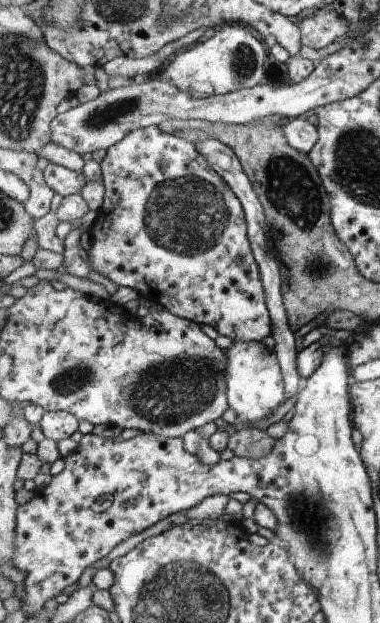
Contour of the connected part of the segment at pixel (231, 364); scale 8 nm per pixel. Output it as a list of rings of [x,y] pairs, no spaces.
[[[234,341],[225,350],[223,372],[230,407],[238,416],[237,420],[244,425],[273,417],[273,413],[285,402],[286,389],[281,363],[277,363],[277,355],[267,351],[264,343]]]

